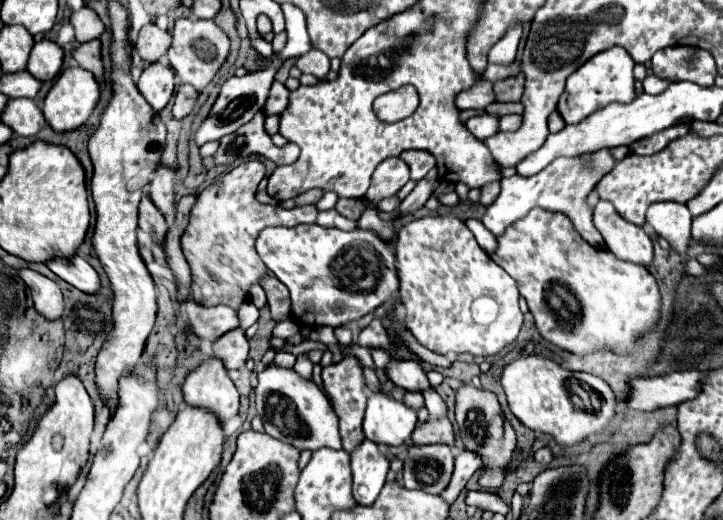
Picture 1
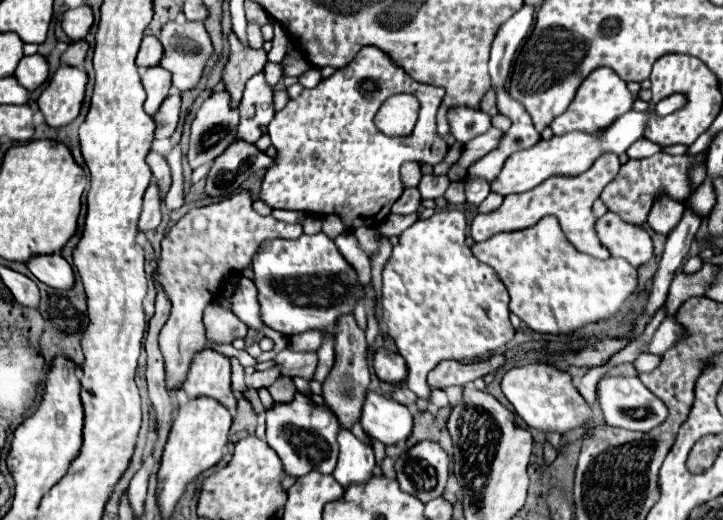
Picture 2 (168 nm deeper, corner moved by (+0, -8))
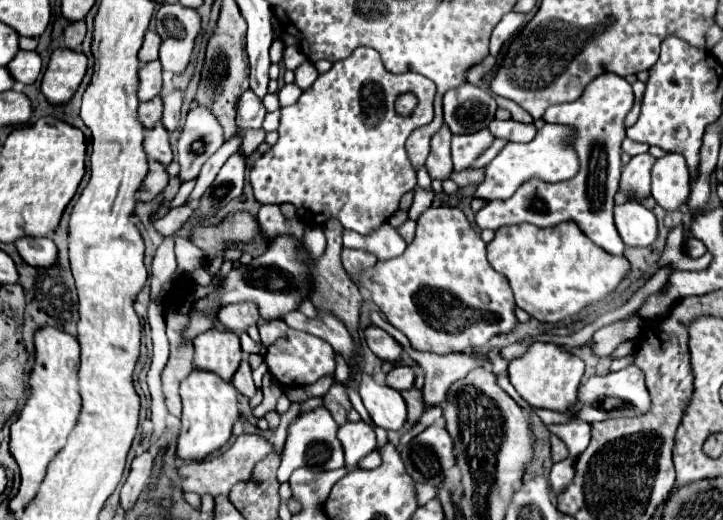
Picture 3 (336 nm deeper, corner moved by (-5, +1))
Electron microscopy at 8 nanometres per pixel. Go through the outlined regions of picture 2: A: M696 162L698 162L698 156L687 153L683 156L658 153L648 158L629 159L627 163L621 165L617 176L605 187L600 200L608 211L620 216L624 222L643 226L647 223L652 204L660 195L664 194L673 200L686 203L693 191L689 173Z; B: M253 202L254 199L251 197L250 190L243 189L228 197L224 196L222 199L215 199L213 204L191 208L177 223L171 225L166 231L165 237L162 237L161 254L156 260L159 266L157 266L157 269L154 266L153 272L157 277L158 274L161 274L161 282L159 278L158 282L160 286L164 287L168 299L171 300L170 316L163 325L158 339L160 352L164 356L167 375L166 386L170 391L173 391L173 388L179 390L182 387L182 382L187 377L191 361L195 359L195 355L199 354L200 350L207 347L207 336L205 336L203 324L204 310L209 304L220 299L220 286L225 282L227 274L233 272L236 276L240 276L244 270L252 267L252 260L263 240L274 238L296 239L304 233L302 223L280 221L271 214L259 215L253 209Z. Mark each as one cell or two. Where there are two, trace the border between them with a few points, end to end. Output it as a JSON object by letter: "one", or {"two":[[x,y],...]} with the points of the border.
{"A":"one","B":"one"}

